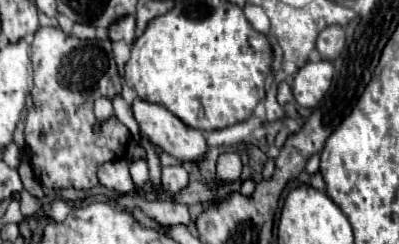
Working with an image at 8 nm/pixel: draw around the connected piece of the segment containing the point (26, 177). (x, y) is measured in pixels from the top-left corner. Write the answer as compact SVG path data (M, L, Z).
M21 157L19 175L21 175L21 181L23 181L25 189L27 189L31 195L35 195L37 199L41 199L41 197L45 195L45 193L43 193L43 187L41 187L41 183L37 181L37 177L35 177L35 173L33 173L31 165L29 165L29 159L27 159L27 157Z

